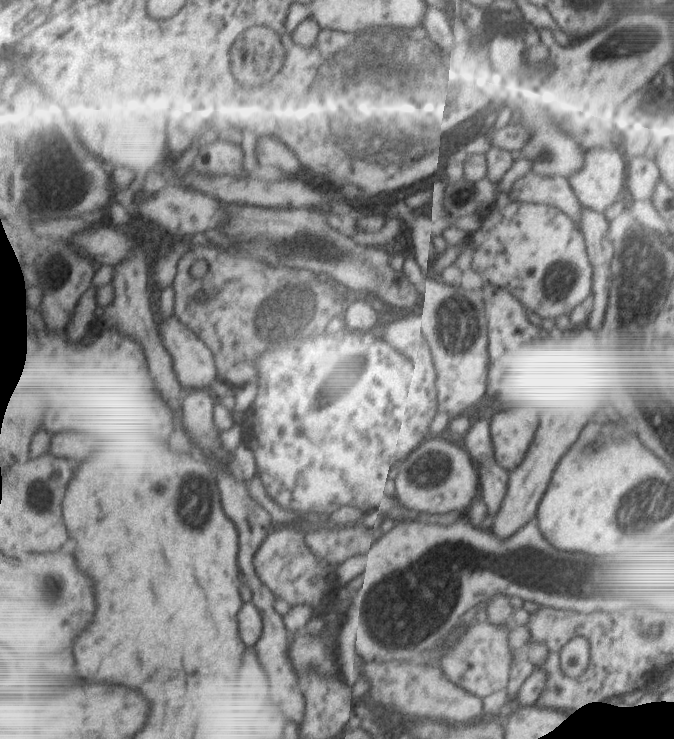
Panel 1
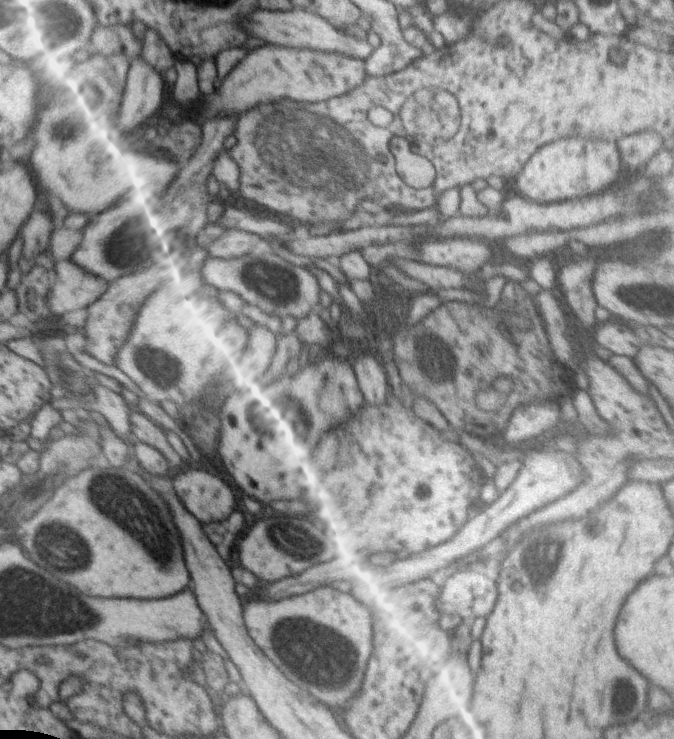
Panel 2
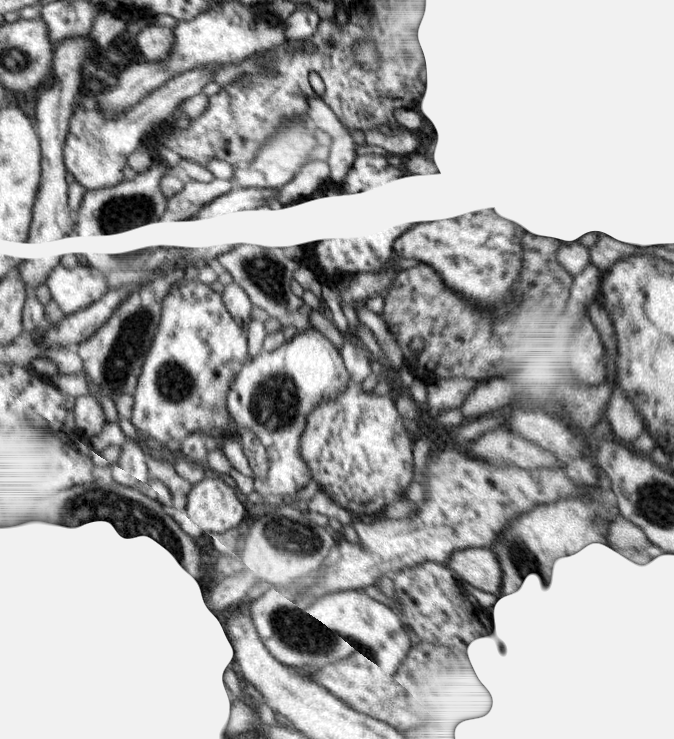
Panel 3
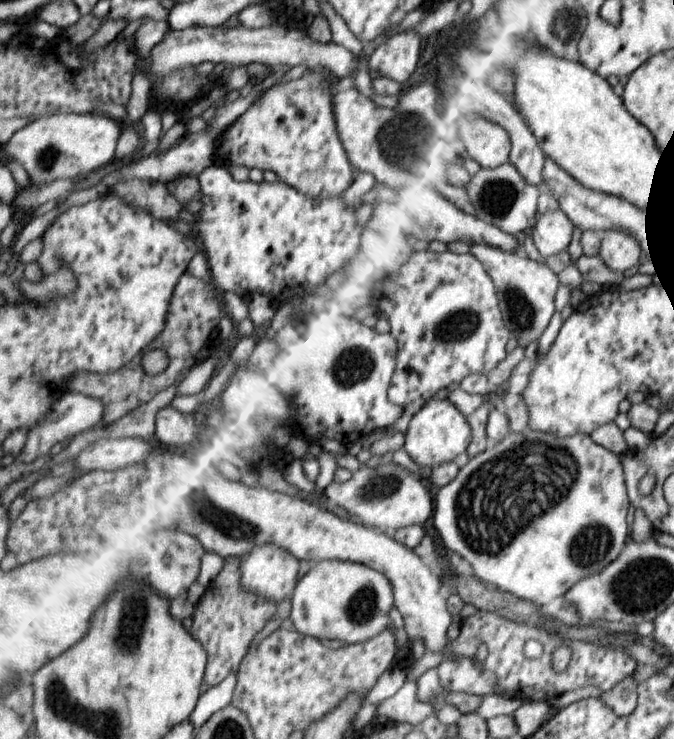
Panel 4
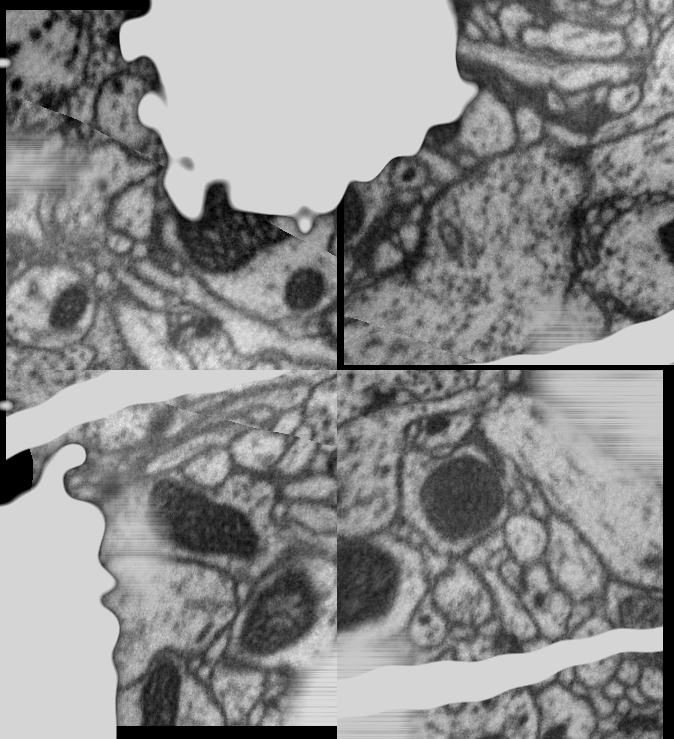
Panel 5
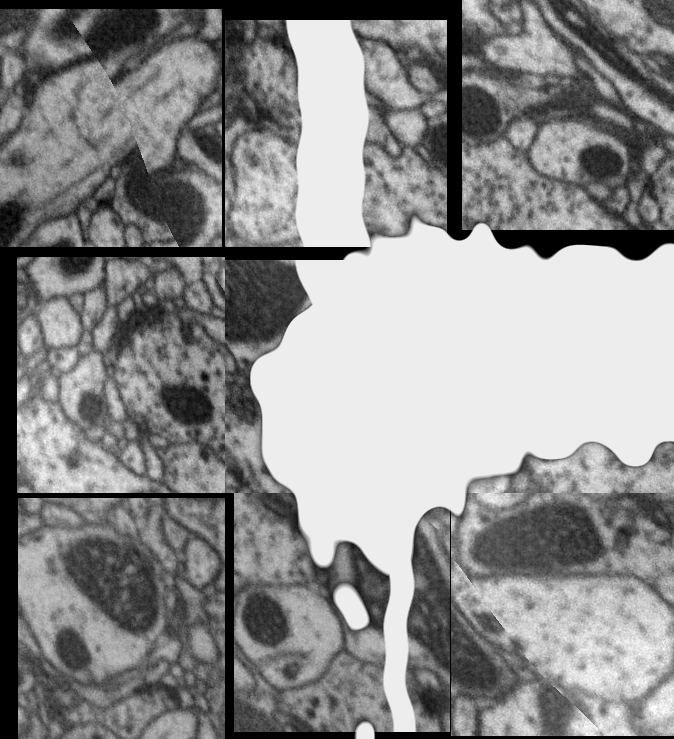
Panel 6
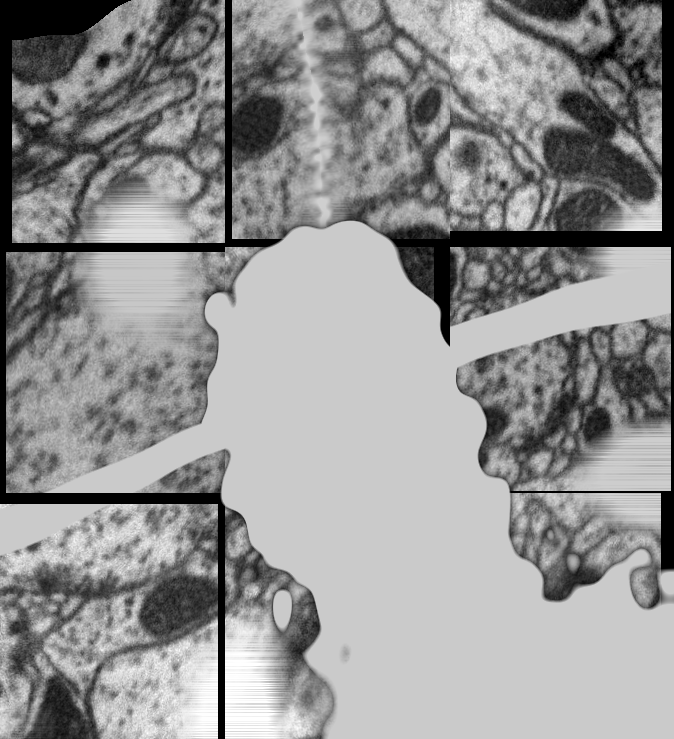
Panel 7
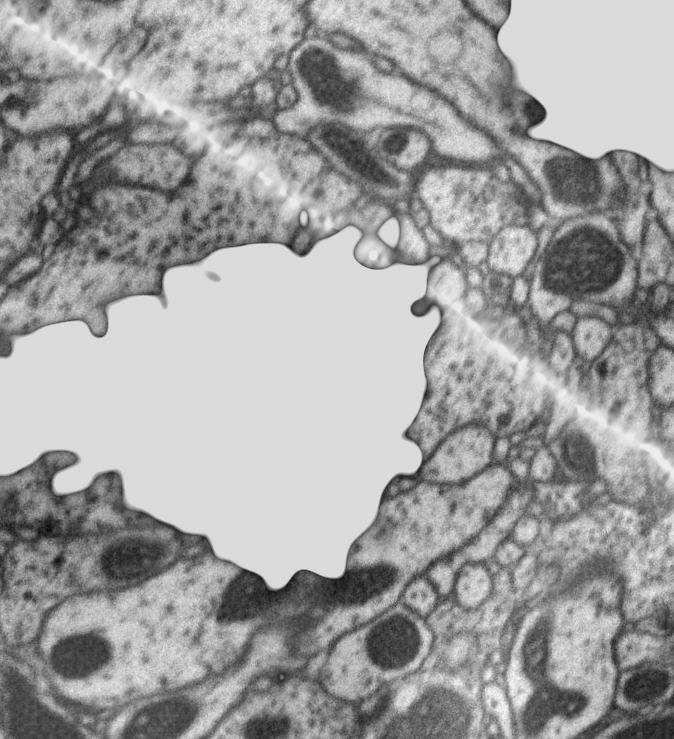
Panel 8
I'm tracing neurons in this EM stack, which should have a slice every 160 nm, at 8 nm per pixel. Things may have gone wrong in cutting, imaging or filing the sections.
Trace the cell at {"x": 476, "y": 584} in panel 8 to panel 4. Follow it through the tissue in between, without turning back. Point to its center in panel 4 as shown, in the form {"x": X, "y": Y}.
{"x": 388, "y": 498}

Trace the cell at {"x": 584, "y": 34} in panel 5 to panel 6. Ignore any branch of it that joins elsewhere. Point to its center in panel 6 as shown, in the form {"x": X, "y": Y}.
{"x": 537, "y": 50}

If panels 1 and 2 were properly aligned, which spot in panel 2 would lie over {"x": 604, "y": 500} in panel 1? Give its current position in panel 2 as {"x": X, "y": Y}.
{"x": 116, "y": 549}

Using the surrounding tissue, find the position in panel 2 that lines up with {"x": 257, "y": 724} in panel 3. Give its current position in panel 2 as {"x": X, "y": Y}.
{"x": 249, "y": 727}

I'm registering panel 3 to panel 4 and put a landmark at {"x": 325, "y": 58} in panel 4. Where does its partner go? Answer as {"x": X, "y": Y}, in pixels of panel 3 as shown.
{"x": 243, "y": 55}

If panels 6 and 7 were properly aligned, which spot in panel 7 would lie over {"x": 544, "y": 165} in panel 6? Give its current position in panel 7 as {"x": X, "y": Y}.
{"x": 183, "y": 196}

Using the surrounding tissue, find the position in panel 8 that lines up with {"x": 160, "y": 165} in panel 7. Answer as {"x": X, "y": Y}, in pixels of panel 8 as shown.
{"x": 138, "y": 154}

